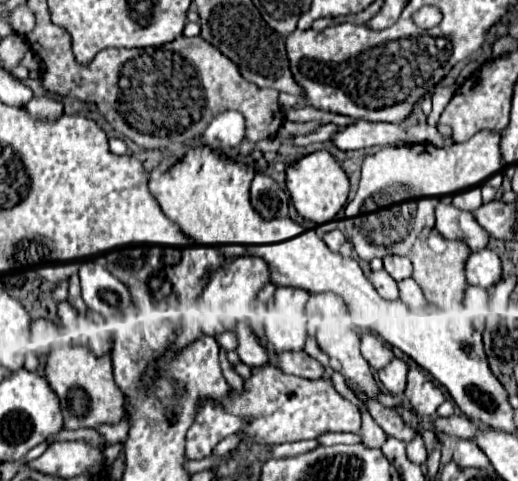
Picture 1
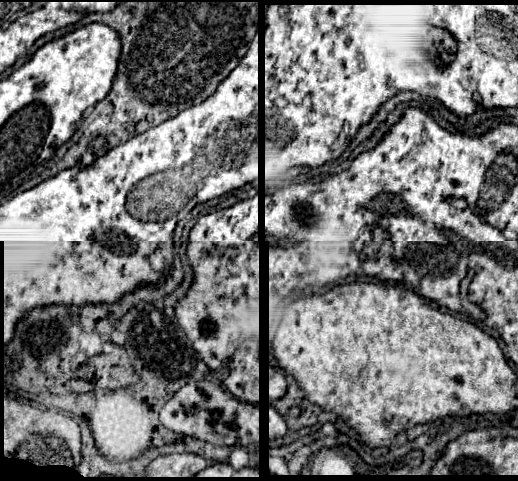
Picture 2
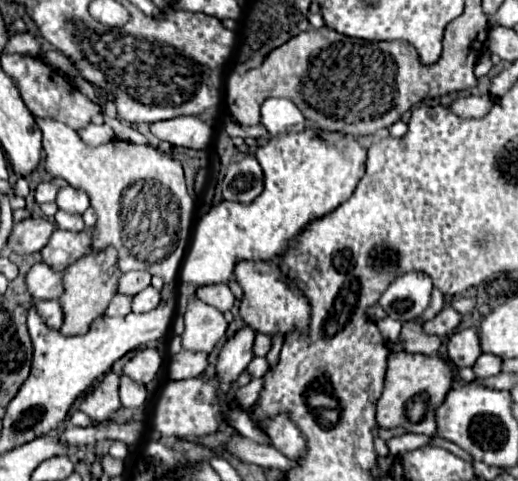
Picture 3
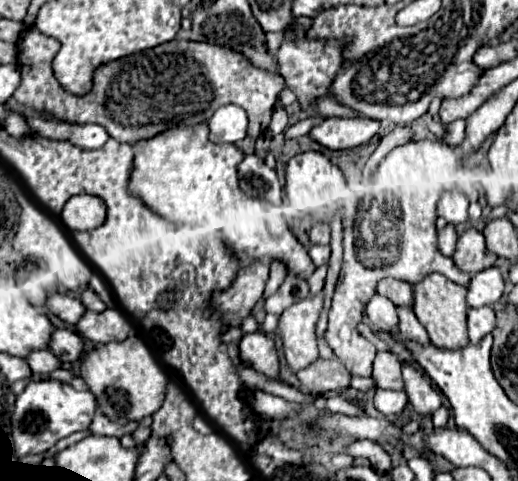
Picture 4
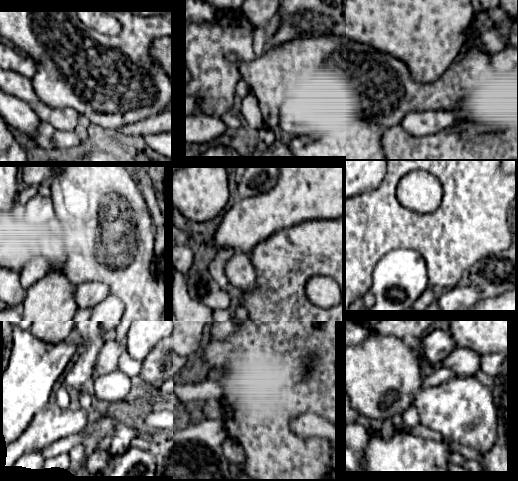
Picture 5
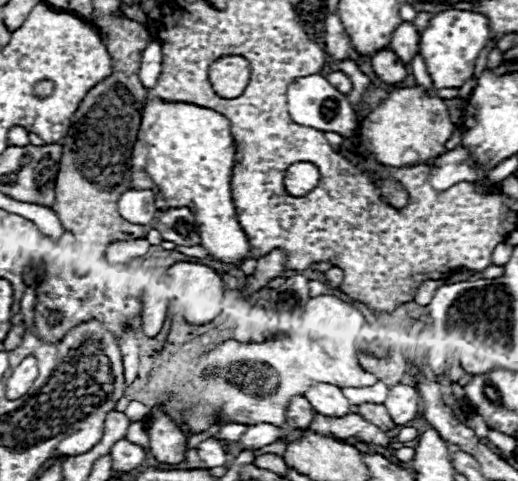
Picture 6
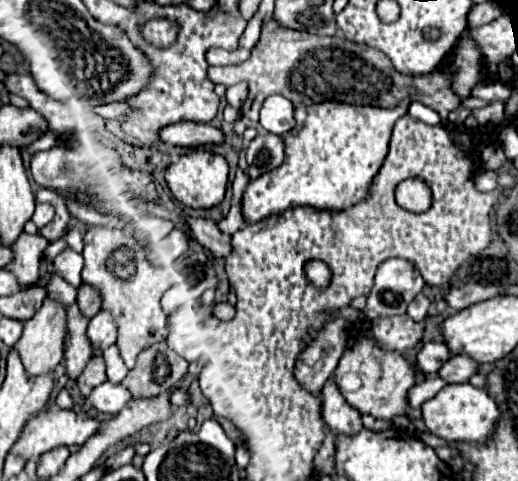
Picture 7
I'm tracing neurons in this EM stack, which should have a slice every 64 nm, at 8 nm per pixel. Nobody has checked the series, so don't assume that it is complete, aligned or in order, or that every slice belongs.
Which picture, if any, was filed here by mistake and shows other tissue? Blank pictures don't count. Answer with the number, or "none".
2

